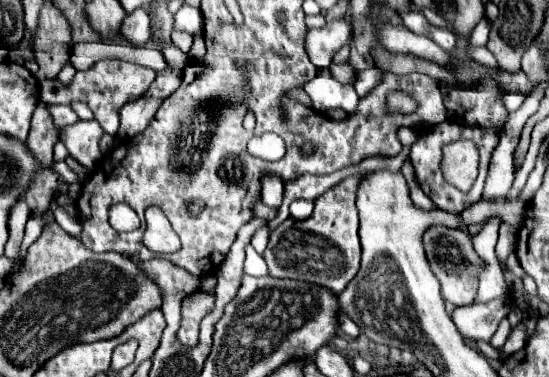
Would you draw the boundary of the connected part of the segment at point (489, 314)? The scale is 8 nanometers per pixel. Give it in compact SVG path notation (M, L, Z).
M506 300L500 308L494 308L492 302L486 304L472 304L472 306L460 306L454 310L452 320L458 328L458 332L472 342L478 340L490 340L492 334L496 332L500 320L508 316L510 312L510 302Z

